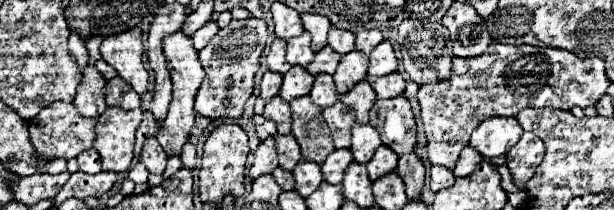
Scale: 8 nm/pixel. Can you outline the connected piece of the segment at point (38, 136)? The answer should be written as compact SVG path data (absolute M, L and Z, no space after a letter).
M54 101L48 107L44 107L32 121L30 121L30 139L36 149L36 153L42 159L54 159L54 157L64 157L74 159L82 151L90 149L94 143L94 129L96 129L98 119L96 117L82 117L72 103L62 103Z

